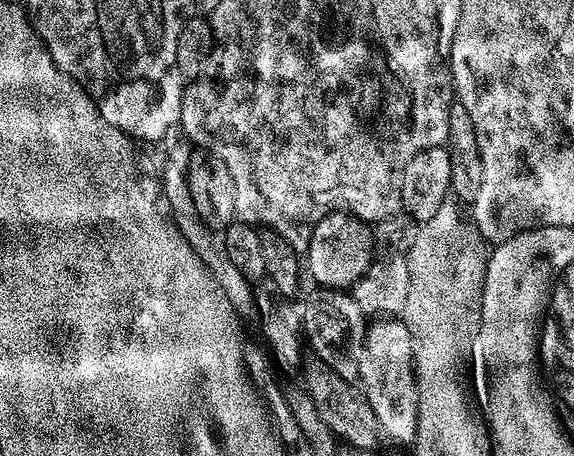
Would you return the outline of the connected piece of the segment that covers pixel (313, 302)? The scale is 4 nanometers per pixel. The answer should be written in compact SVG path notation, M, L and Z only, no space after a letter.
M313 288L308 302L303 302L303 334L307 344L312 344L314 357L337 372L344 380L355 382L360 375L360 363L364 360L364 334L366 315L354 303L351 292L342 289Z

